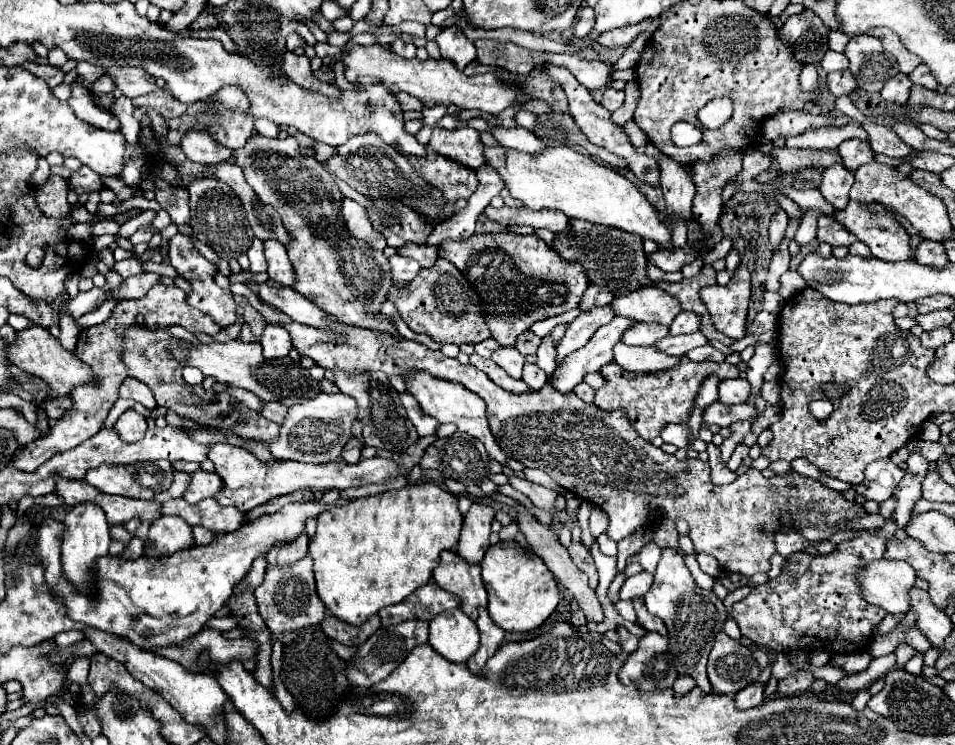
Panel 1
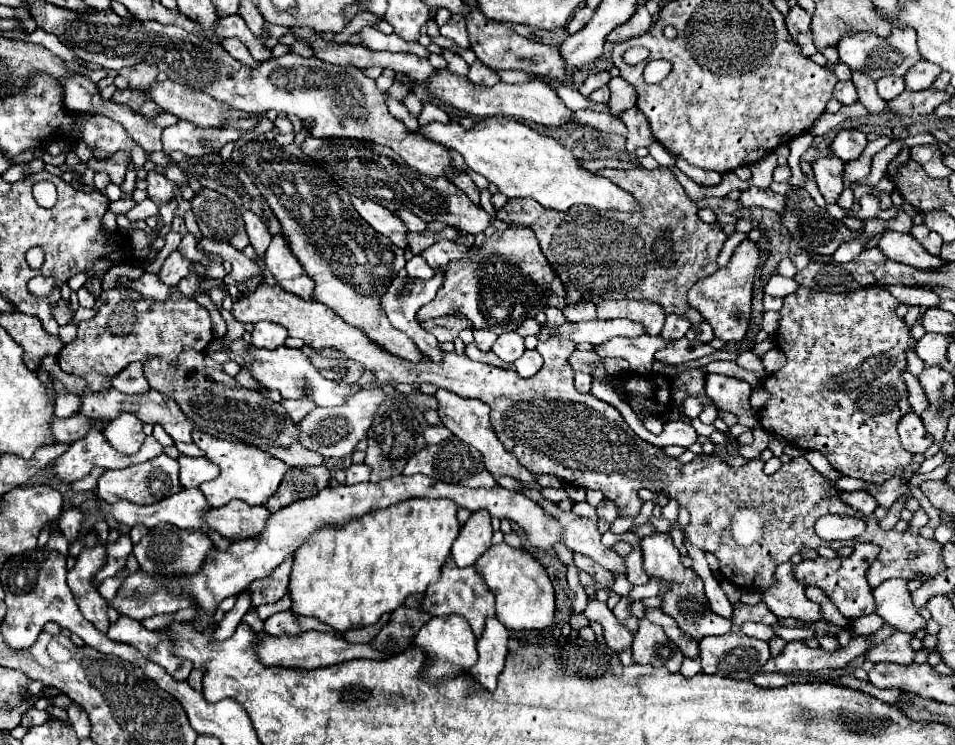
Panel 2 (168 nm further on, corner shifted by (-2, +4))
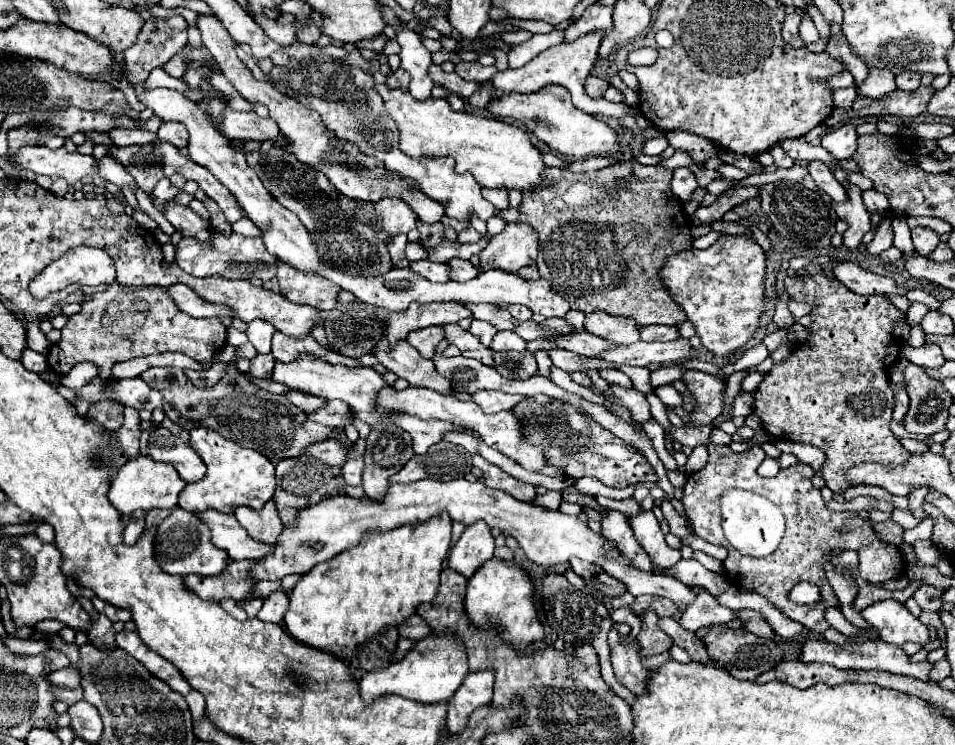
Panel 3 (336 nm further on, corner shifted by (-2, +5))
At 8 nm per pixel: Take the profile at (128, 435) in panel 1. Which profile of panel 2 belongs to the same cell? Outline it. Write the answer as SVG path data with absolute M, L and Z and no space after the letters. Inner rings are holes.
M125 413L119 415L117 419L113 419L105 431L107 441L119 451L119 453L135 453L143 441L145 441L145 433L143 433L143 423L133 415L133 413Z

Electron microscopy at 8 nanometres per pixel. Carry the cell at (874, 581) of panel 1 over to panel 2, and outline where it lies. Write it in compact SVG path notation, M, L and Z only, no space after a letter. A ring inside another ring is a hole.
M887 579L873 589L873 597L877 613L885 619L885 623L897 627L897 631L913 633L925 627L925 619L911 603L911 591L907 589L905 579Z

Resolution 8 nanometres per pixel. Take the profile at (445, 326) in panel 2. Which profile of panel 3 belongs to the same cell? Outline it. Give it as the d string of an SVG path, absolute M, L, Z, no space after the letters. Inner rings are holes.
M429 326L421 330L413 330L407 336L407 342L423 356L423 358L433 358L437 344L443 338L443 328L441 326Z

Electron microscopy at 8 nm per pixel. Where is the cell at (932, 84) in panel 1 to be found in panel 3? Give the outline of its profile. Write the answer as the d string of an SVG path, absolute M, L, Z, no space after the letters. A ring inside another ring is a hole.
M903 72L903 74L899 74L899 76L895 76L895 84L897 84L897 88L901 88L901 90L905 90L905 92L913 92L913 90L917 90L919 86L921 86L921 82L919 82L919 74L917 72Z

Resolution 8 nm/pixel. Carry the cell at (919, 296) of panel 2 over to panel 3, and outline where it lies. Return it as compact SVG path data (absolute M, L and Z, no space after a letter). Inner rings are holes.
M855 262L835 264L833 274L839 282L843 282L855 294L881 294L881 292L887 292L887 294L901 294L903 296L907 292L907 288L895 286L895 282L891 278L867 272L861 266L857 266Z

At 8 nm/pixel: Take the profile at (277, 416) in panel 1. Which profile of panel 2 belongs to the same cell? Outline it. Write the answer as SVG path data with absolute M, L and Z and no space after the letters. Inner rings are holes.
M287 399L287 401L281 401L281 405L287 409L287 413L289 413L289 417L297 423L297 421L301 421L303 417L305 417L305 413L309 413L313 407L315 407L315 403L311 401L311 399Z

